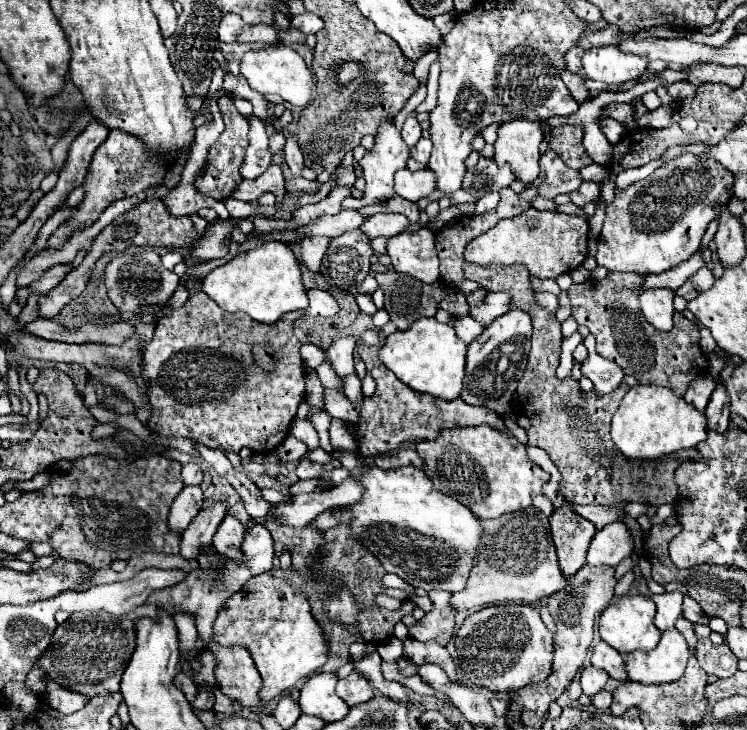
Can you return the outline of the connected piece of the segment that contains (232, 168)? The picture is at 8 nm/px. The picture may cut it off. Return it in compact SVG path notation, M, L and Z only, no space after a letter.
M221 96L217 100L219 108L221 108L221 114L223 114L223 122L225 122L225 130L223 134L217 138L217 142L209 148L209 154L207 154L207 162L203 166L203 170L197 172L197 178L195 178L195 188L203 194L203 196L211 196L215 200L227 200L231 198L233 190L237 188L237 184L243 180L241 176L241 166L243 166L243 158L245 158L245 148L249 146L249 124L251 124L251 118L243 116L235 106L233 106L233 100L229 96Z

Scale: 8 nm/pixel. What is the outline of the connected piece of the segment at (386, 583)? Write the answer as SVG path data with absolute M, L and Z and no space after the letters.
M385 574L381 578L381 586L383 588L399 588L399 590L407 590L409 594L413 594L413 588L407 582L403 582L397 574Z

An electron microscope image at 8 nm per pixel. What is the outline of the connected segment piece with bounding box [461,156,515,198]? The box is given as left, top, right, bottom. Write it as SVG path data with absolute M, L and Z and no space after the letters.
M481 156L477 166L465 172L461 188L479 198L483 192L499 192L501 188L511 186L513 182L515 176L511 172L511 166L497 166L495 158Z

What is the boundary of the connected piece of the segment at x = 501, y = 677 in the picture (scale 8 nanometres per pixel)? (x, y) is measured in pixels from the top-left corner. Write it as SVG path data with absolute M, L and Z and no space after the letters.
M497 604L473 612L457 630L455 648L463 674L491 692L517 690L553 672L553 634L539 618L539 610L529 604Z

